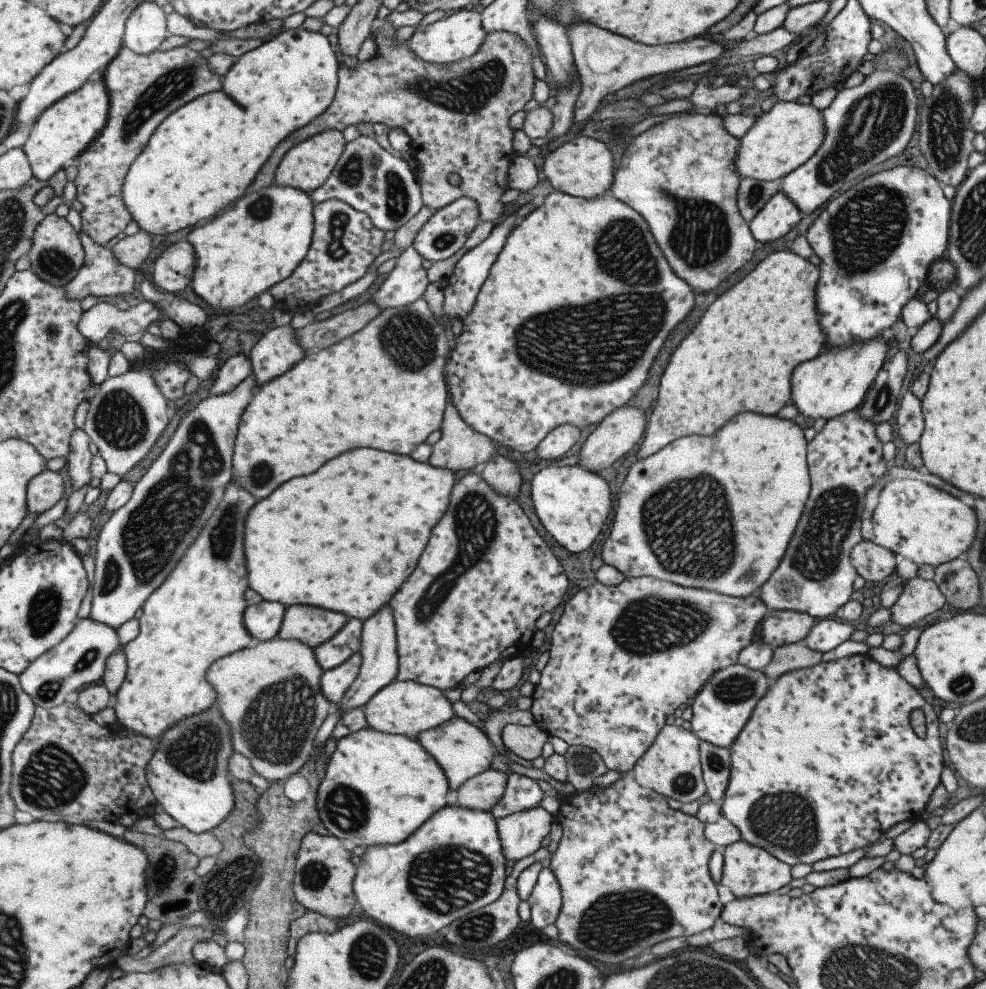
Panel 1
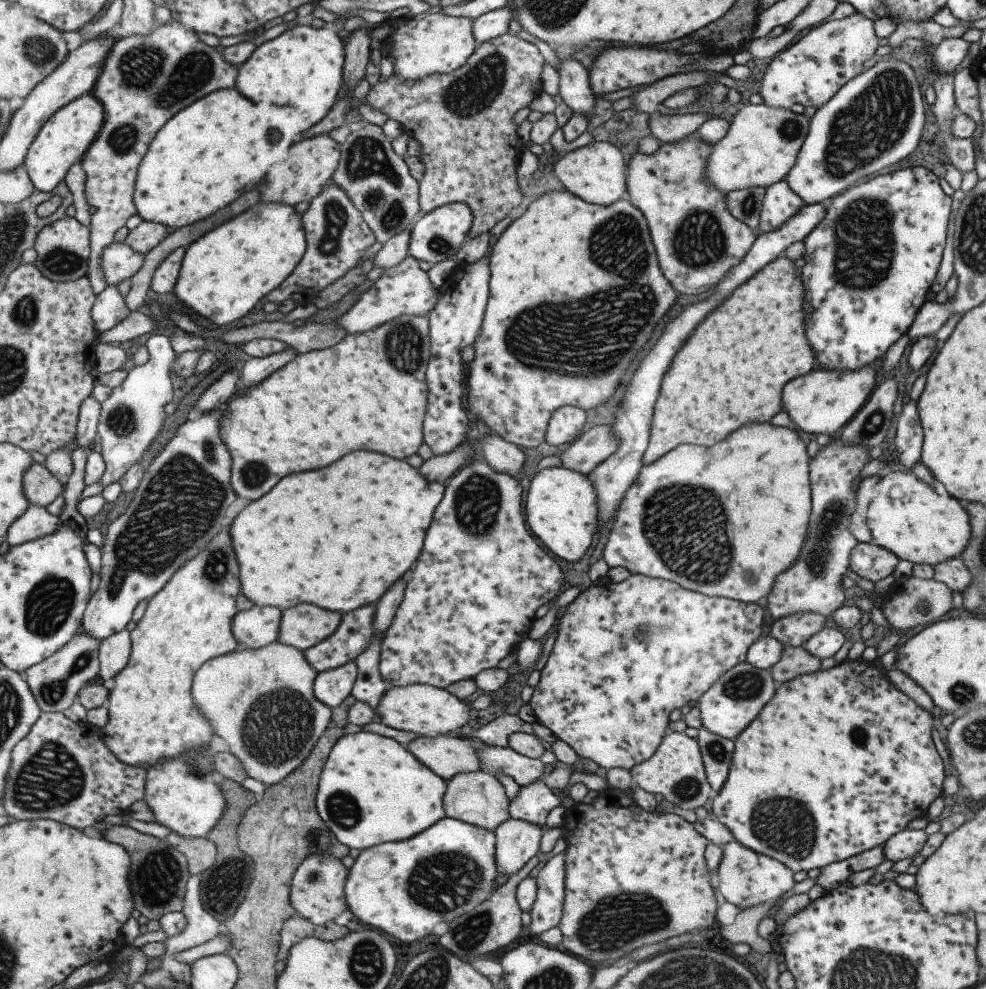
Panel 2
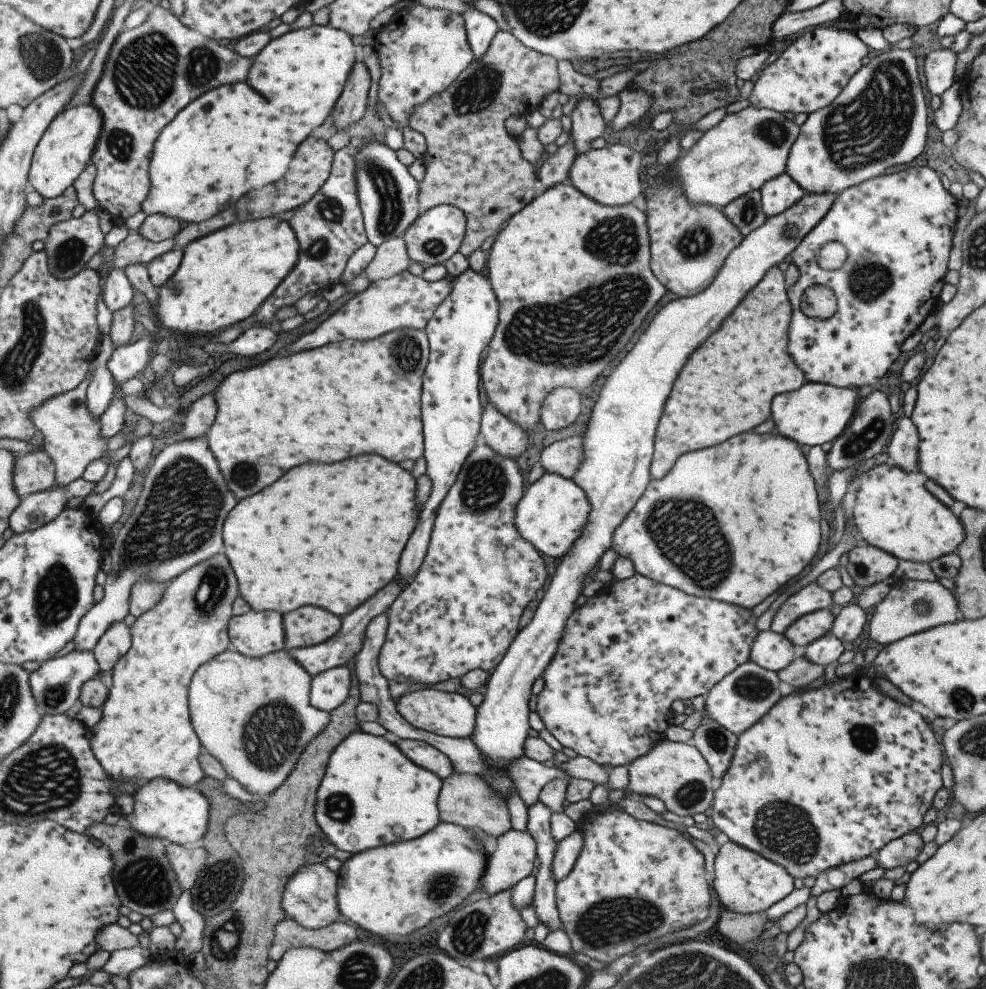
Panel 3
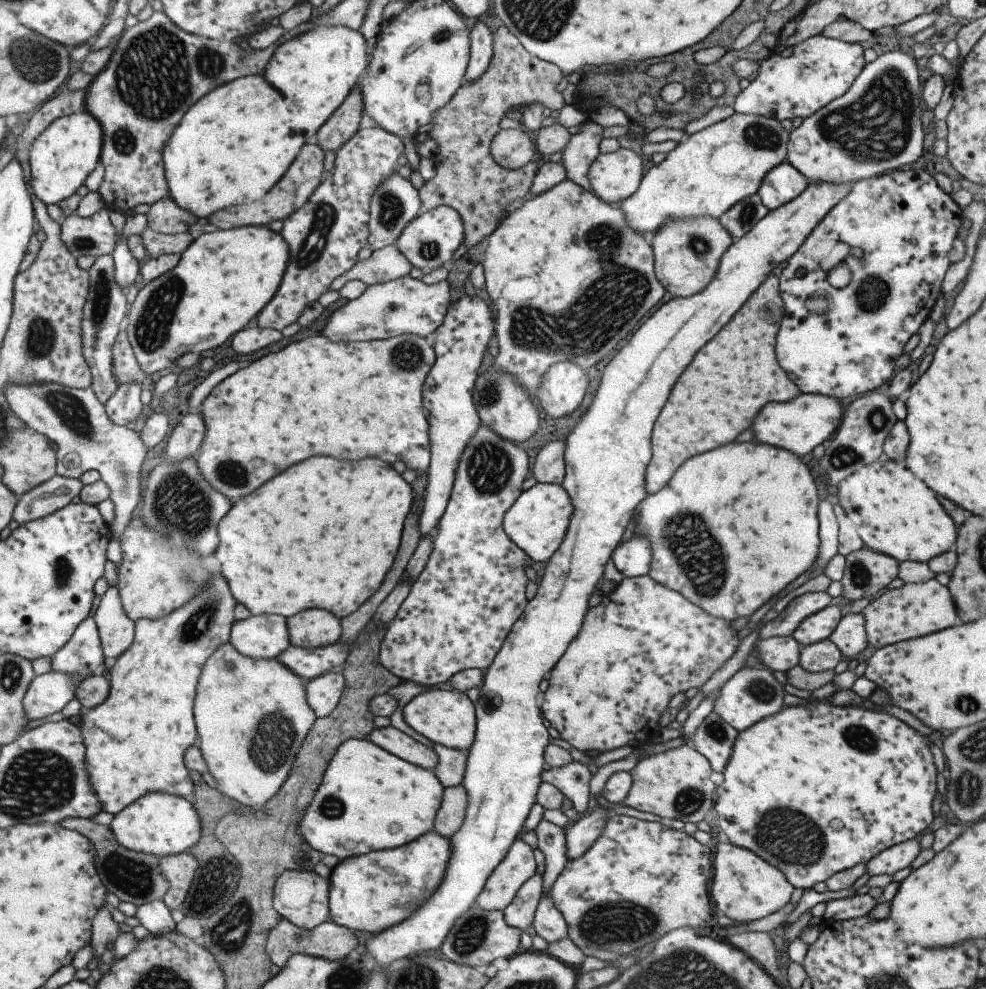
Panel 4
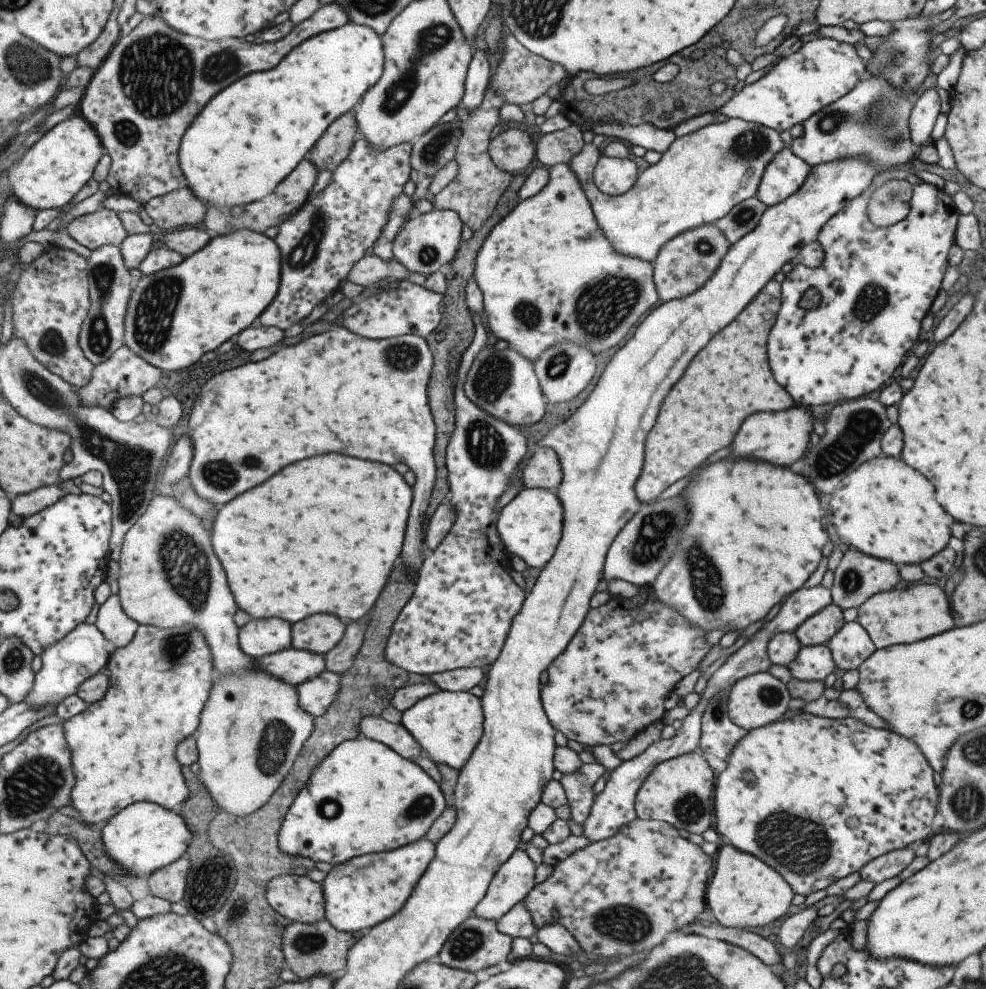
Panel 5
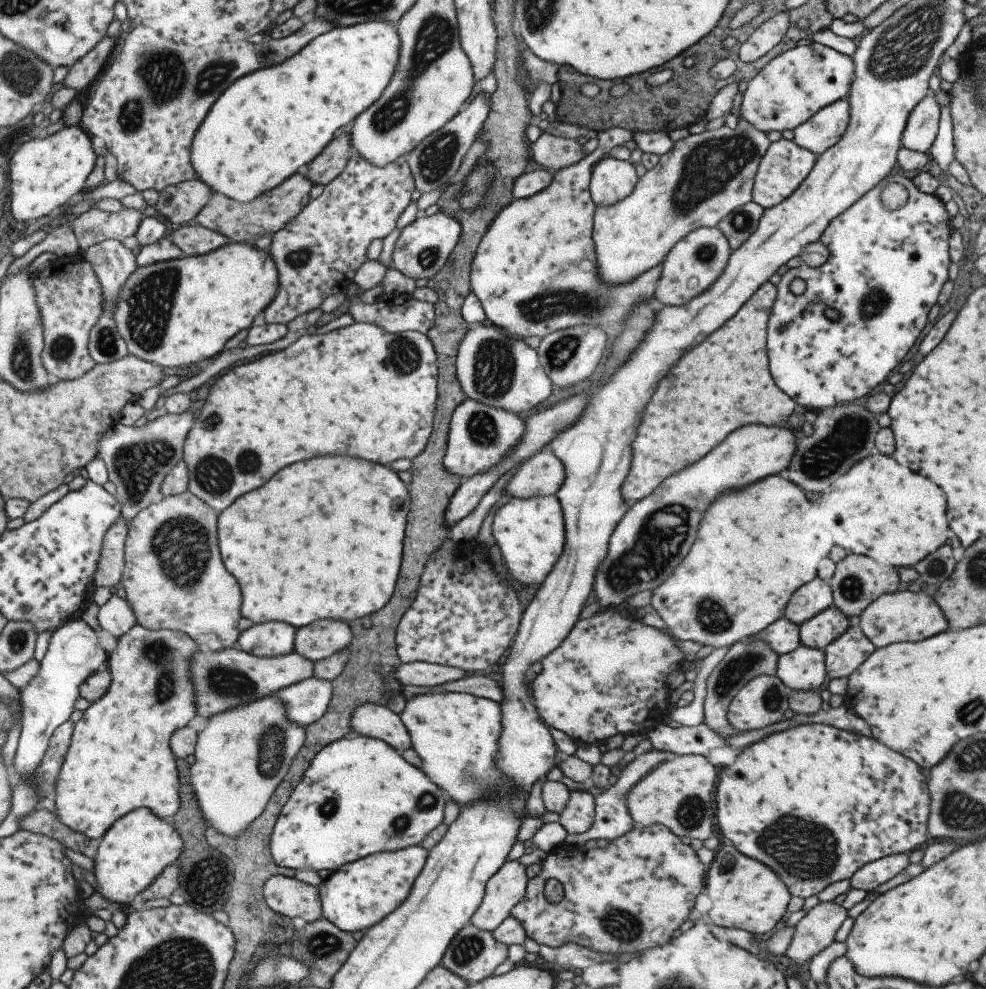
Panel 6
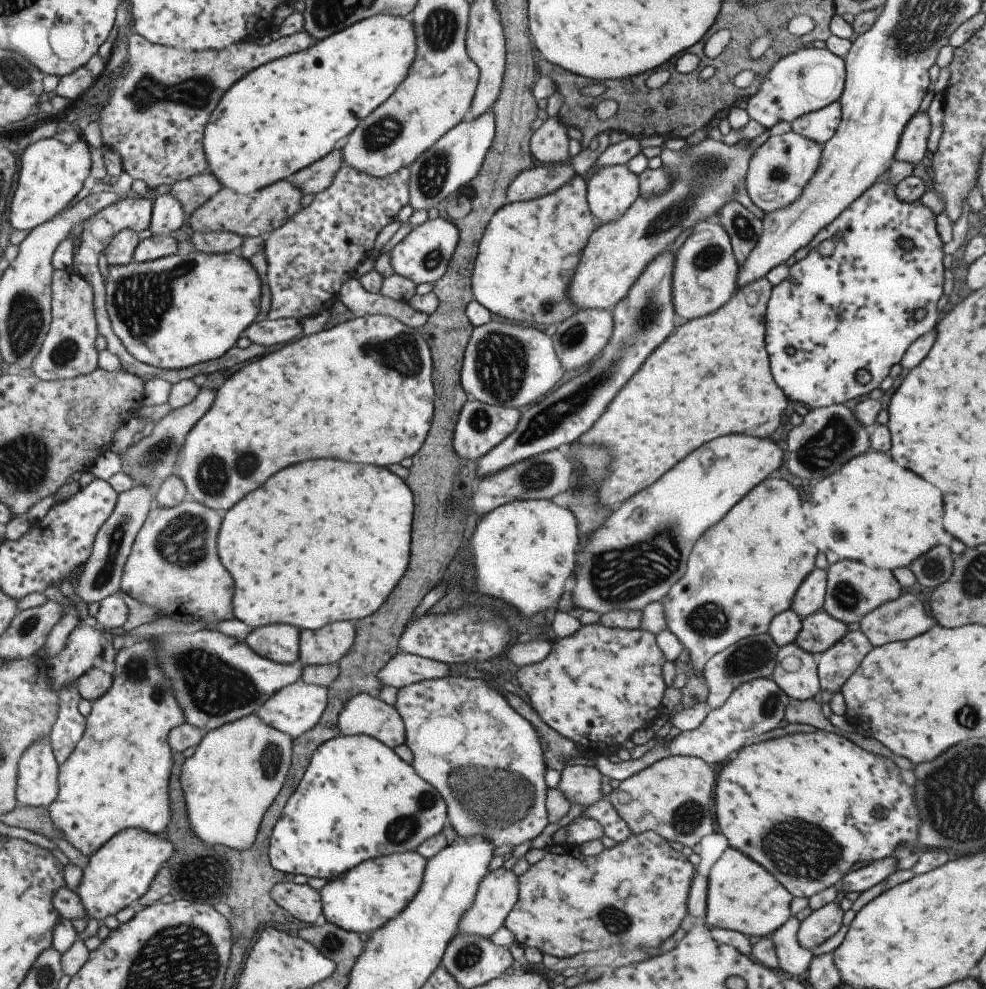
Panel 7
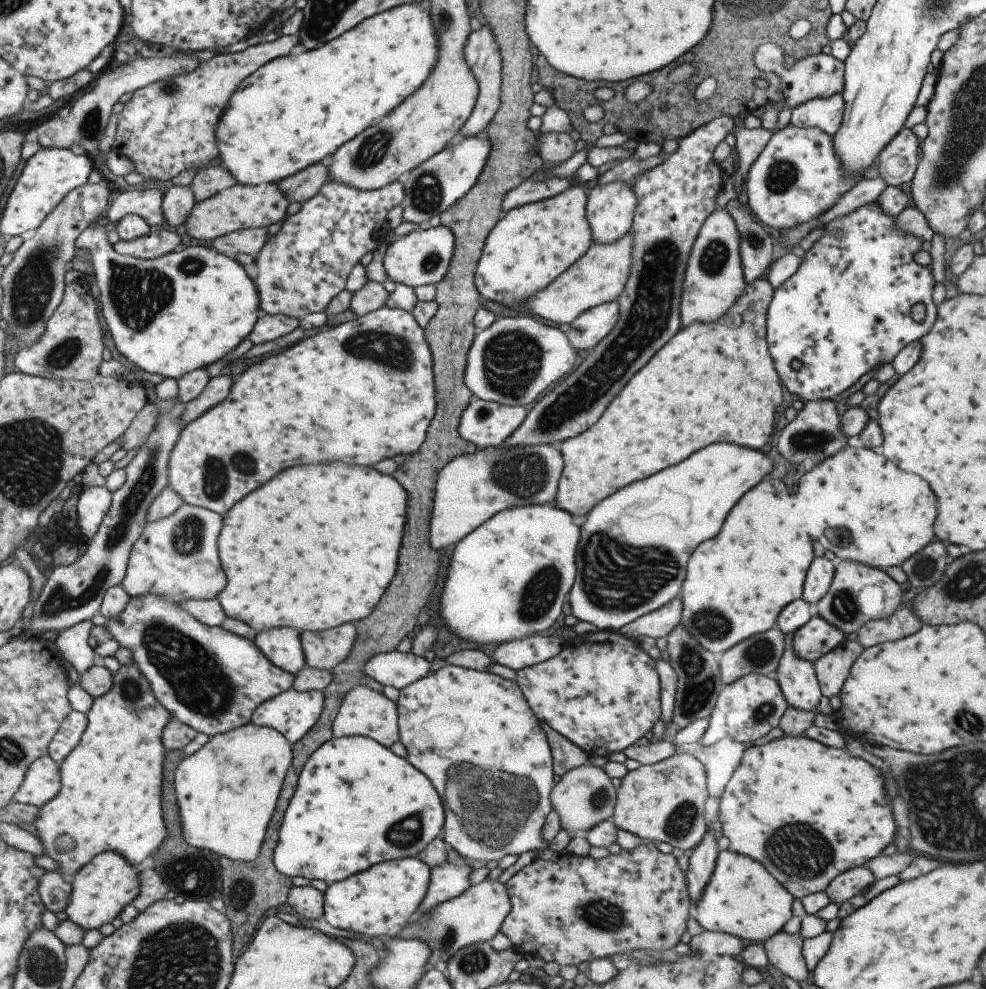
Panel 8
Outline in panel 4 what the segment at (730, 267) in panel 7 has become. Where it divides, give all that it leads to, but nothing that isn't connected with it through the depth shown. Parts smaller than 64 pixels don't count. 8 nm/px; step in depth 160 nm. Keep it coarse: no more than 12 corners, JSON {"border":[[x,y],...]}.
{"border":[[671,217],[649,235],[656,281],[703,290],[735,240],[715,217]]}

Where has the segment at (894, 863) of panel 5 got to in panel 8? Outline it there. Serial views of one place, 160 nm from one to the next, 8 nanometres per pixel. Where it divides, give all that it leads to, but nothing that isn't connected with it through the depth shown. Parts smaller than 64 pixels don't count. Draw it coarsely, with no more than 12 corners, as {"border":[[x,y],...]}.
{"border":[[867,867],[833,877],[824,891],[840,905],[865,890],[875,877]]}

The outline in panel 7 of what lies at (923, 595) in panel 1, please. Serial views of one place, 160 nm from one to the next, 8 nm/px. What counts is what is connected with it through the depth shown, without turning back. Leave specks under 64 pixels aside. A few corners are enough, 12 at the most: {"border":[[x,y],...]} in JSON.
{"border":[[913,594],[870,610],[858,630],[873,647],[926,633],[936,620]]}

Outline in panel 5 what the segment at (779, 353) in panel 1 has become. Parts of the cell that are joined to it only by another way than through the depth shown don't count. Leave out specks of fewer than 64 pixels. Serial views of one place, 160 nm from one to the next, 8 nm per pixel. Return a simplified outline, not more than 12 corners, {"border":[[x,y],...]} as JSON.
{"border":[[771,279],[689,362],[644,440],[634,484],[655,500],[733,440],[795,404],[765,340]]}

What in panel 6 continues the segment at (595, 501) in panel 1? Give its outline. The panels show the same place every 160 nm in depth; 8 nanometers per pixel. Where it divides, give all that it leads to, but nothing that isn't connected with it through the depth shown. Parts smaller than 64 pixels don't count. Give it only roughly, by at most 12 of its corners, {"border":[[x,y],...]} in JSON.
{"border":[[555,495],[511,497],[491,532],[507,573],[540,585],[565,540]]}

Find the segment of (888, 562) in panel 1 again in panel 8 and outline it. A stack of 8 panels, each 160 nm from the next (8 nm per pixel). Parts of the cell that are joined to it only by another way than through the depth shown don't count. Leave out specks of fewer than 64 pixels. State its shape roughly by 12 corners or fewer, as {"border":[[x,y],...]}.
{"border":[[836,560],[814,613],[844,635],[887,618],[901,588],[884,570]]}

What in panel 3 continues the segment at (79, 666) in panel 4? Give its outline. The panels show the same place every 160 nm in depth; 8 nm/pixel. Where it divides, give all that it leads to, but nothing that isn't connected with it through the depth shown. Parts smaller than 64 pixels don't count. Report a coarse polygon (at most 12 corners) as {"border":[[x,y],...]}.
{"border":[[207,436],[162,445],[75,648],[225,553],[239,500]]}

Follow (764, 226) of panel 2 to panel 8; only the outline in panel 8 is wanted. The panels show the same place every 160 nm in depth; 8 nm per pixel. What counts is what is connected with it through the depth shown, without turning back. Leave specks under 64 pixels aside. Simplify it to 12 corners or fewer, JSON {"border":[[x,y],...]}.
{"border":[[777,129],[745,177],[753,217],[783,229],[819,217],[861,175],[832,136]]}

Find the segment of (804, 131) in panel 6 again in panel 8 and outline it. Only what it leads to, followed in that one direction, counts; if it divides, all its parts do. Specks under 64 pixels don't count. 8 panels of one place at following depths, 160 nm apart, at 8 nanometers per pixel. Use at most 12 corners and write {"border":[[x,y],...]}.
{"border":[[840,94],[791,109],[789,124],[831,136],[841,122]]}

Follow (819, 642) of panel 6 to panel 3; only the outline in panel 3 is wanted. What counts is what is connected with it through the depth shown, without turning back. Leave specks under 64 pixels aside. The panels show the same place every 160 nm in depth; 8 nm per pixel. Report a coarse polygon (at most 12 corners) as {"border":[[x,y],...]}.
{"border":[[828,609],[796,618],[782,632],[793,646],[805,646],[830,632]]}

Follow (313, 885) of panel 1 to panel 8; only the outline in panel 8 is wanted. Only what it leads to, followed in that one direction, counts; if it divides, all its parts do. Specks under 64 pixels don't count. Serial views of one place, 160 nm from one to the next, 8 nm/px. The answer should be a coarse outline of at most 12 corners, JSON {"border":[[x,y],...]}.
{"border":[[293,886],[288,904],[303,918],[323,918],[326,896]]}

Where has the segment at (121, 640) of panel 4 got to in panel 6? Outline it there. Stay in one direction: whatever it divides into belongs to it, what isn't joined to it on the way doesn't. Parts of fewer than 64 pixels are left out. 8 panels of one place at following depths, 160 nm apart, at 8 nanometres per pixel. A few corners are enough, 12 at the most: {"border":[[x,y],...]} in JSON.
{"border":[[112,595],[99,622],[119,639],[138,624],[127,600]]}

